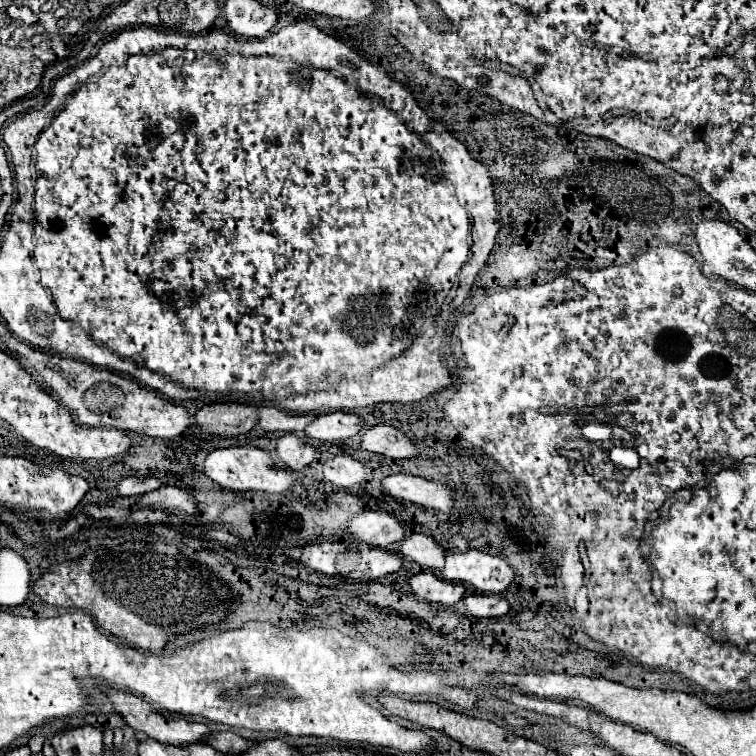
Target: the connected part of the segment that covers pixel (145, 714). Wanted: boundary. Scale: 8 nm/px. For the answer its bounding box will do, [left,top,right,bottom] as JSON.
[108,689,210,747]

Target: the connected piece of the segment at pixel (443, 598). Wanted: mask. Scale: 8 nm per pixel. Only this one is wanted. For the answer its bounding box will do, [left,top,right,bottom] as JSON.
[408,573,466,605]

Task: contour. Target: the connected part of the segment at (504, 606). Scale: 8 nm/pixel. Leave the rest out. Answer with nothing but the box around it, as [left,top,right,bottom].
[464,595,510,619]

